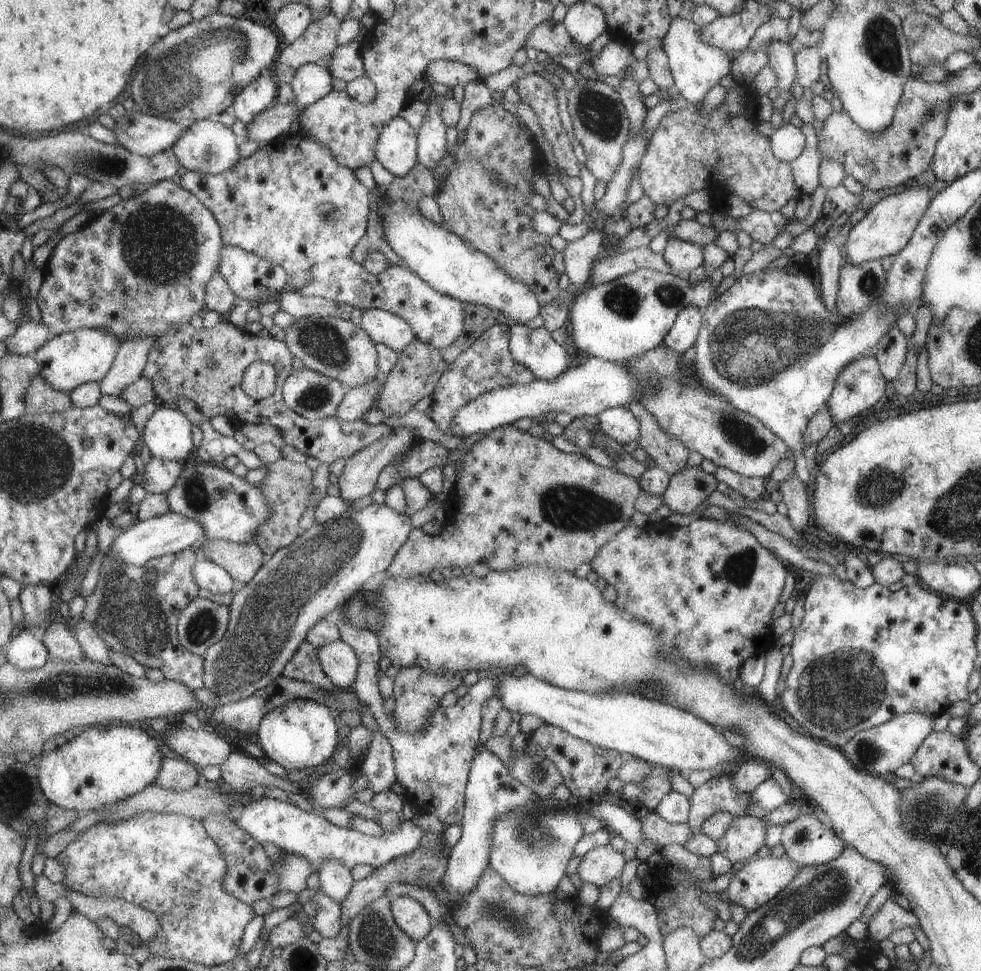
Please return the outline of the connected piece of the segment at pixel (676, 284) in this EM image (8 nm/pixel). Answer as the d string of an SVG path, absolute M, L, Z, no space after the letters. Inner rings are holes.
M714 243L703 246L702 268L705 278L696 284L689 284L684 275L653 269L637 269L598 285L586 284L572 304L569 325L573 344L578 346L583 355L618 364L657 347L666 338L682 308L695 305L703 310L710 303L713 285L709 276L727 258L729 256Z

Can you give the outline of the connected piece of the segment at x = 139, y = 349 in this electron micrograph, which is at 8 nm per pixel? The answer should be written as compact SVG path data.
M141 335L140 337L127 337L122 341L114 366L100 382L103 394L120 398L122 390L127 388L127 385L143 377L148 356L157 339L154 336Z

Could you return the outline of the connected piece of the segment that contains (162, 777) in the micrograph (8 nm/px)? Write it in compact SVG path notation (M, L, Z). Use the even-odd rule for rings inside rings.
M165 758L155 784L172 791L186 791L197 786L201 768L181 758Z

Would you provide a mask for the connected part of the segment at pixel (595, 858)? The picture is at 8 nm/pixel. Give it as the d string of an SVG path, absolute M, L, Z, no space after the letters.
M609 843L588 850L582 856L582 862L577 868L582 882L595 884L598 888L607 884L615 877L623 876L623 868L627 868L631 860L623 856L623 852L615 851Z

